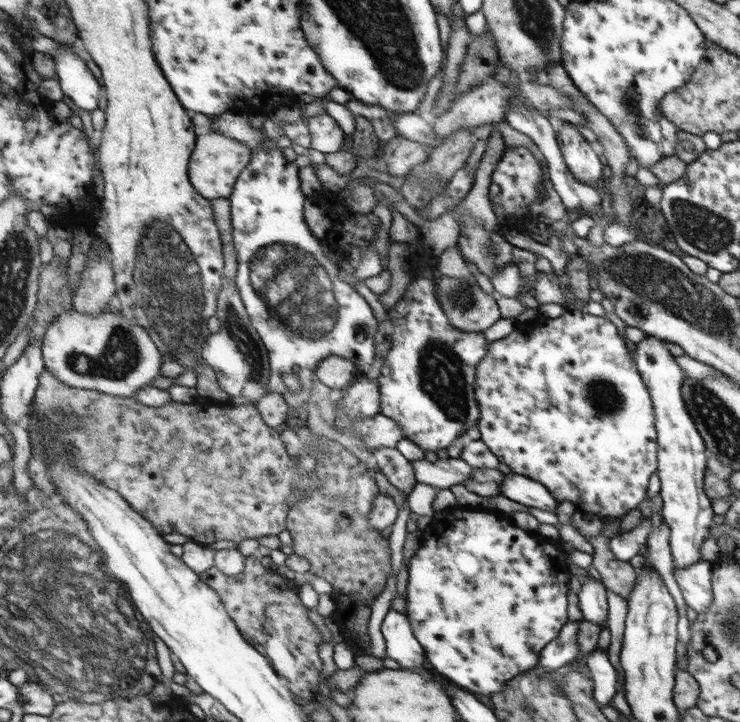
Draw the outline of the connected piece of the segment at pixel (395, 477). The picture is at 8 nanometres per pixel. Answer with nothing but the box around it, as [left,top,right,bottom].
[373,447,417,500]

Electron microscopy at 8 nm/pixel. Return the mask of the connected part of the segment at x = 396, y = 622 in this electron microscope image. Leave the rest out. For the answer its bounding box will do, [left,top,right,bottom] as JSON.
[381,609,426,668]

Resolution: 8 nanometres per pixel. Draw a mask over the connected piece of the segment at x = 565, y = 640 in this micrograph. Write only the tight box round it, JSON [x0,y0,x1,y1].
[538,624,580,671]

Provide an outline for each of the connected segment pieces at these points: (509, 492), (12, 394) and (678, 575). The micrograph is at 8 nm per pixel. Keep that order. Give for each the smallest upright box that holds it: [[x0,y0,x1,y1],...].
[[500,473,558,513],[1,341,46,424],[673,561,713,615]]

